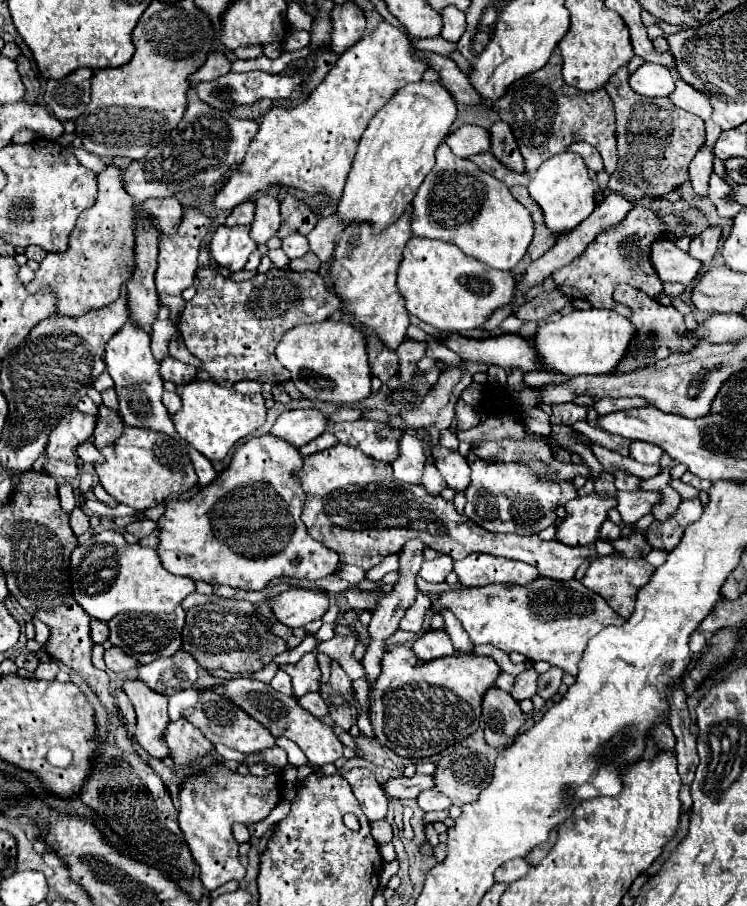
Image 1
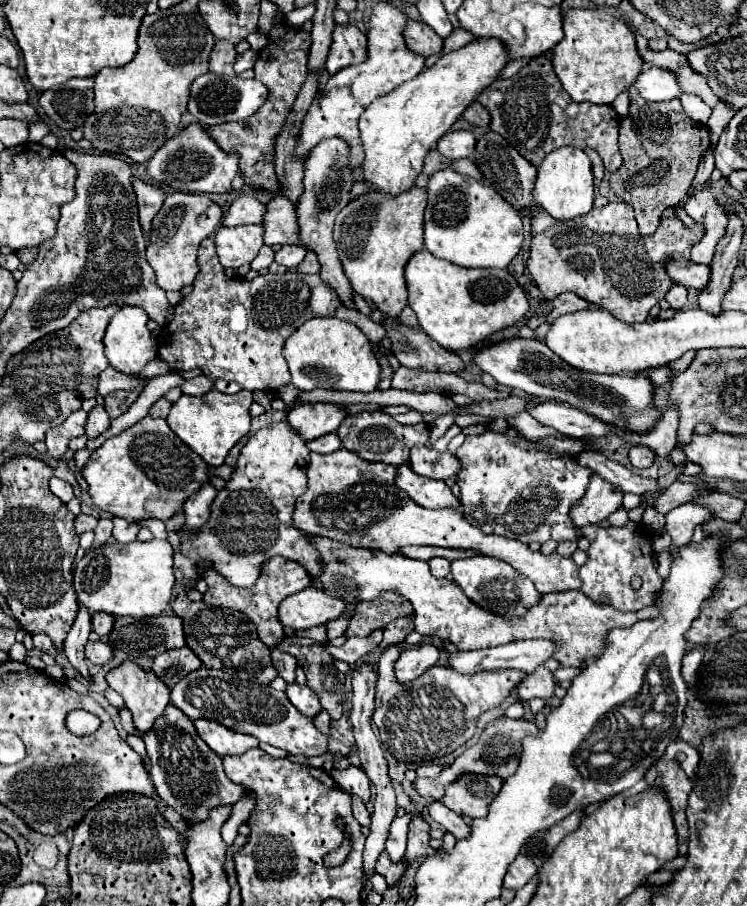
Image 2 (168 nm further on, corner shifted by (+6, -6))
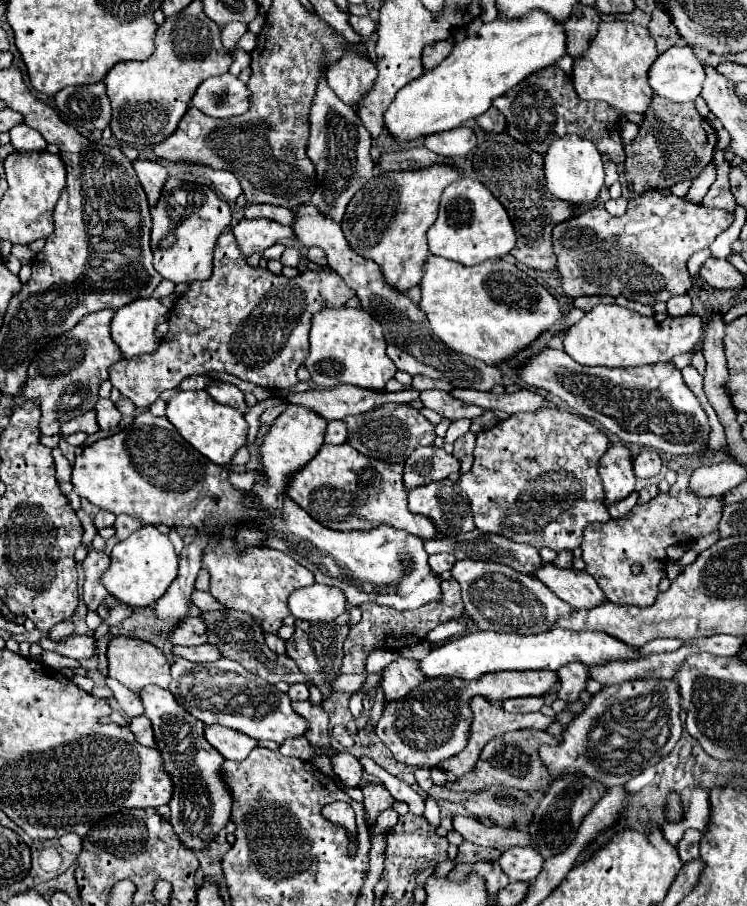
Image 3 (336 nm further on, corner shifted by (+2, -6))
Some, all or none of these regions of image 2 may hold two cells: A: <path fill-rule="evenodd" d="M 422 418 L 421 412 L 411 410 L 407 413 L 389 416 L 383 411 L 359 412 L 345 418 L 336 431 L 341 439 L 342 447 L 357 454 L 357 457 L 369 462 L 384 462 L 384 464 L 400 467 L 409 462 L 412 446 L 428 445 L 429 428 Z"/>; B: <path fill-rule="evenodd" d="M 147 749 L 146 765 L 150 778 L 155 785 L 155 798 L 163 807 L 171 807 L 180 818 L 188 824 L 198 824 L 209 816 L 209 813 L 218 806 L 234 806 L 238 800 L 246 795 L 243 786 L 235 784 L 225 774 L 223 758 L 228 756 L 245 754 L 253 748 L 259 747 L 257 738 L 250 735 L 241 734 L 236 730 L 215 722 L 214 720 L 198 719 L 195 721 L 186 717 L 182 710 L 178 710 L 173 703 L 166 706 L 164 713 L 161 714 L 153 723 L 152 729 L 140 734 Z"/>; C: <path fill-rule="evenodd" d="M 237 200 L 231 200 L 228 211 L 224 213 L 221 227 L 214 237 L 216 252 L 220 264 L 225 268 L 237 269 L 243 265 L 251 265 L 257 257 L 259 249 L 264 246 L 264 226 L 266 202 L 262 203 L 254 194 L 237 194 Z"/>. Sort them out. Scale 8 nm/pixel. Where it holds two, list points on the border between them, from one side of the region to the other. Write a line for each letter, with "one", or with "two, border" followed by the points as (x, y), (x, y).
A: two, border (391, 416), (406, 425), (422, 421)
B: two, border (193, 721), (192, 724), (199, 737), (222, 758)
C: two, border (261, 223), (241, 225), (221, 226)

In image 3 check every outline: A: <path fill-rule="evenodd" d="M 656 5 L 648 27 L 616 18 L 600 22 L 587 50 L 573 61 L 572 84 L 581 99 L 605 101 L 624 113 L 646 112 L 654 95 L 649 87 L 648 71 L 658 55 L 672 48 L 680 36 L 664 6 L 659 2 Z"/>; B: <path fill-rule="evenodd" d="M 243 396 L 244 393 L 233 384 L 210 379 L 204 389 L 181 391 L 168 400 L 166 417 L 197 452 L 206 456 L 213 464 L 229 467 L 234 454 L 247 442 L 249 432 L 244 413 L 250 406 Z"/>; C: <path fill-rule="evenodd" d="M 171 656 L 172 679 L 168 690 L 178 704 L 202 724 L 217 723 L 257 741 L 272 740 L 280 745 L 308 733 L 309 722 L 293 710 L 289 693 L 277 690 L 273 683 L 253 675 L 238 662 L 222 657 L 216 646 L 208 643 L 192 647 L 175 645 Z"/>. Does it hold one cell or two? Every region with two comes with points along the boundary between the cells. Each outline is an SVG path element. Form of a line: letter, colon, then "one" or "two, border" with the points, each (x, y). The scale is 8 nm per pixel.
A: two, border (648, 27), (648, 33), (655, 42), (655, 49), (658, 54)
B: two, border (204, 388), (214, 400), (227, 405), (233, 405), (243, 413)
C: two, border (222, 657), (210, 661), (193, 661), (184, 660), (177, 656), (173, 660)

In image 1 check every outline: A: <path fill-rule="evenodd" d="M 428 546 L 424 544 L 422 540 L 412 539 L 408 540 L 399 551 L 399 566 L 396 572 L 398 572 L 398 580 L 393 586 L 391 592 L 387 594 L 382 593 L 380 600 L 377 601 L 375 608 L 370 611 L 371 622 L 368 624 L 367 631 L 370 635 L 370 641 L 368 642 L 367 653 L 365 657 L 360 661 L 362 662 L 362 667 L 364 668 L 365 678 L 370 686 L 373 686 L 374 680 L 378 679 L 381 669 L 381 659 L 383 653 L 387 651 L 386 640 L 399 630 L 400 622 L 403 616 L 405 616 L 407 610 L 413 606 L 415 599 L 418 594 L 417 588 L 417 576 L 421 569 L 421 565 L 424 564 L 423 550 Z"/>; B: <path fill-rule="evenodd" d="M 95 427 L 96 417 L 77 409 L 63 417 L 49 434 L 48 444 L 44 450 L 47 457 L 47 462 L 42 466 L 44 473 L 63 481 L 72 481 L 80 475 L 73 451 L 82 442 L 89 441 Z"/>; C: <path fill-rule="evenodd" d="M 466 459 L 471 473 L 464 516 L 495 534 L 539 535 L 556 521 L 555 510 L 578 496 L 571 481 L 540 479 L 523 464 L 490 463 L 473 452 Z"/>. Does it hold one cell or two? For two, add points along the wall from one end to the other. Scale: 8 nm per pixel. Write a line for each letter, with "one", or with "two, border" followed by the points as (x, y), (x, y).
A: one
B: one
C: one

